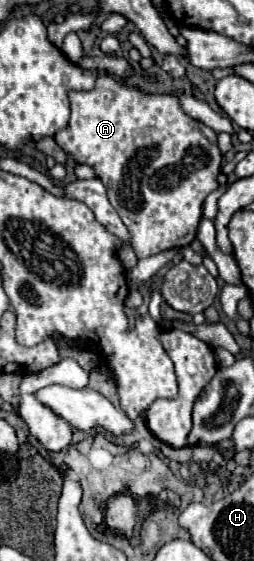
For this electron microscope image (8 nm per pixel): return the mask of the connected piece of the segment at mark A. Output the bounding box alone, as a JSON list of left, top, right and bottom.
[55,74,223,258]

